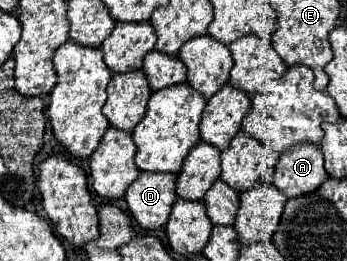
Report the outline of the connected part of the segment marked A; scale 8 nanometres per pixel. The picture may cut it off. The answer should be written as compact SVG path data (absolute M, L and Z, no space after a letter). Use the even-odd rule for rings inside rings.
M301 142L285 150L275 166L275 186L287 196L301 196L301 192L313 192L327 172L323 168L321 148L313 142Z

